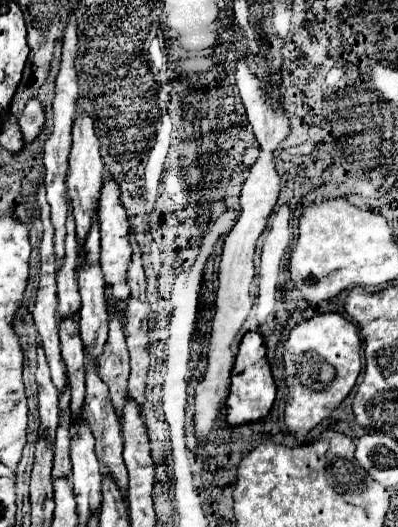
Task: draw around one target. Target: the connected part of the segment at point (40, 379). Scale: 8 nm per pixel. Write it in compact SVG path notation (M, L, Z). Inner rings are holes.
M39 347L37 353L37 369L35 369L35 381L37 381L37 399L39 399L39 417L41 417L41 433L47 433L49 441L55 441L55 429L59 423L59 391L51 383L49 367L45 361L45 355Z

